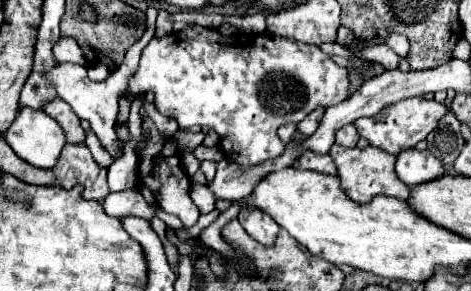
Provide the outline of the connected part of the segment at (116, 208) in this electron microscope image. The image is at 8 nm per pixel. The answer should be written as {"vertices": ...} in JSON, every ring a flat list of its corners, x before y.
{"vertices":[[123,190,123,192,115,192,109,194,103,202,101,202,103,210,113,216,113,218,125,218,125,216,139,216,139,218,147,218,151,220,155,216,155,210,145,202,143,194,139,190]]}

